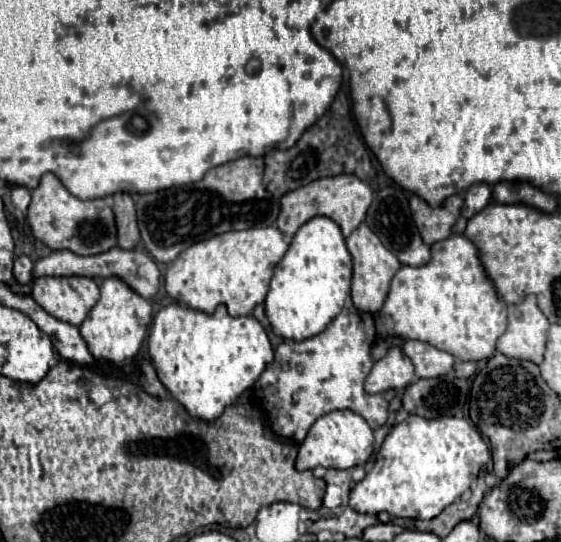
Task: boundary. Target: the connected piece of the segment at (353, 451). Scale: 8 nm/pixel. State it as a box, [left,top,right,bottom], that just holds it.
[296,410,374,470]

